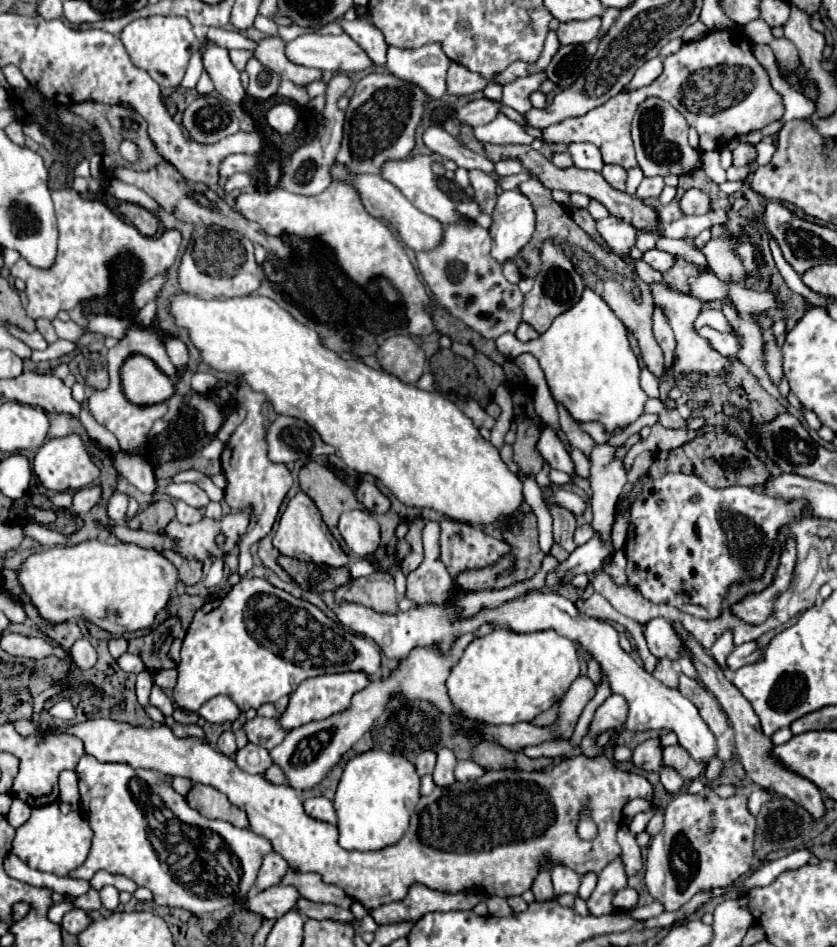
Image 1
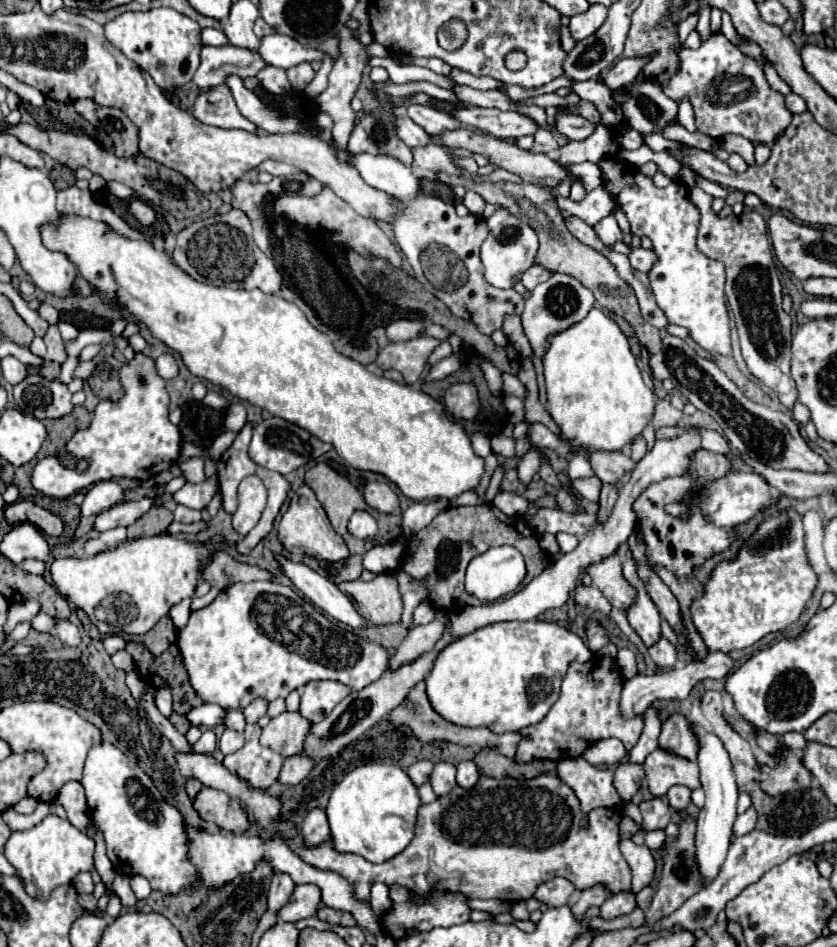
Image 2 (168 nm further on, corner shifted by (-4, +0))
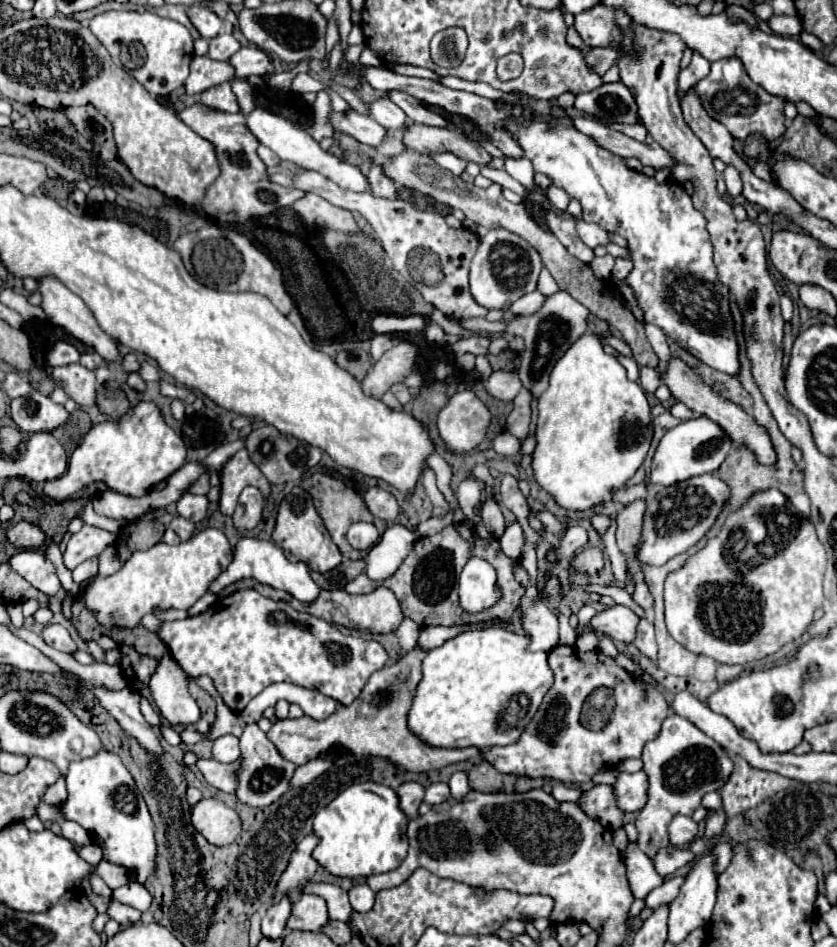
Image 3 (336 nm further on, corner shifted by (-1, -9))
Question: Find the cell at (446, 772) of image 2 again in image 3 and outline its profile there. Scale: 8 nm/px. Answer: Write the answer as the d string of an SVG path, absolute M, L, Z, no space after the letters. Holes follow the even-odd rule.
M433 783L433 785L427 787L423 801L425 801L427 805L439 805L439 803L447 801L449 797L451 797L451 793L449 793L447 783Z

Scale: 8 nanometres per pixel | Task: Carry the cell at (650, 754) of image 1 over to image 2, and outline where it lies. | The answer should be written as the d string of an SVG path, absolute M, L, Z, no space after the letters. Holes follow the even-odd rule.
M620 762L614 772L614 786L622 800L630 800L640 788L642 780L644 780L644 768L640 768L640 764Z

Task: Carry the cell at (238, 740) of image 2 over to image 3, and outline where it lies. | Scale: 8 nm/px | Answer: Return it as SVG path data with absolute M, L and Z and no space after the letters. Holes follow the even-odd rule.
M223 735L213 741L213 759L221 763L233 763L241 755L239 739L235 735Z

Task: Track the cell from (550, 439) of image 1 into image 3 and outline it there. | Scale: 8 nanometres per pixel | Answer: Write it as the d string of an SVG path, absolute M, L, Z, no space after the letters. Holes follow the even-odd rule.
M513 523L511 527L505 529L503 537L499 539L501 541L501 551L507 555L507 557L513 557L513 559L519 559L521 557L521 547L523 547L523 529L519 523Z

